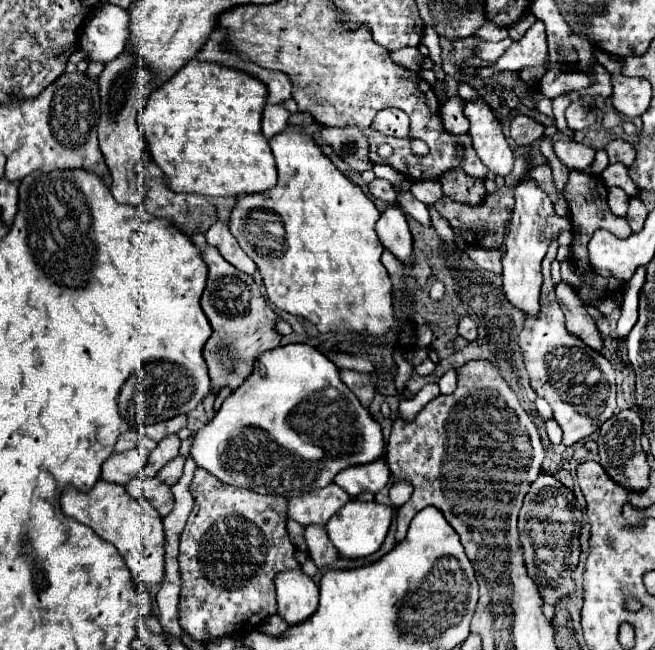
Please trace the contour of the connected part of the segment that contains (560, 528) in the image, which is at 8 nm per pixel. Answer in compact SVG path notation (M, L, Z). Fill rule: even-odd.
M545 472L539 474L539 478L531 484L523 500L523 508L519 514L519 536L525 550L527 570L537 582L537 586L543 586L539 588L543 602L555 604L555 582L573 582L571 572L575 570L575 564L579 562L579 552L581 552L579 548L579 530L581 530L579 518L581 516L583 512L577 506L575 494L567 490L561 482L557 482L555 476L545 474ZM541 574L557 574L557 576L541 576Z

